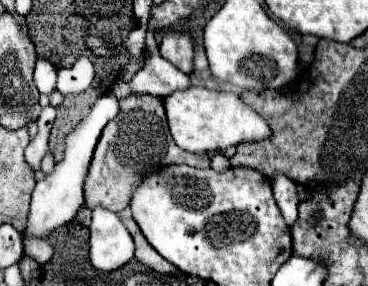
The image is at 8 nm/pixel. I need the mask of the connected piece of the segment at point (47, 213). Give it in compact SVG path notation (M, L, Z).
M107 93L103 97L97 99L97 103L91 107L91 113L87 119L83 119L79 123L79 127L67 135L65 143L65 155L63 161L55 165L55 171L51 175L47 175L43 181L37 181L33 195L31 195L31 211L27 217L27 227L25 227L25 235L33 237L33 239L47 239L57 227L69 223L75 213L81 209L83 205L83 181L87 177L87 169L93 157L93 149L101 137L103 127L119 113L119 101L113 93Z

